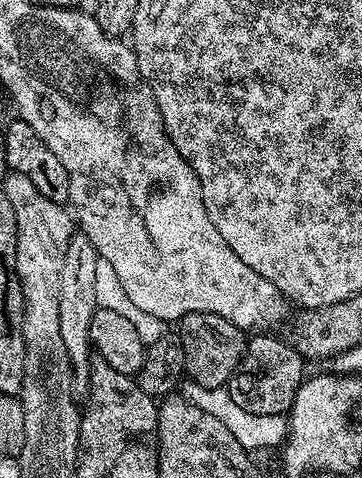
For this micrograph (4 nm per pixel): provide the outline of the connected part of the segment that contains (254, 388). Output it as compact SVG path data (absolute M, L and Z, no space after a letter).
M254 335L246 342L246 351L242 355L242 361L238 364L238 371L230 378L228 386L232 399L239 407L244 407L252 415L276 415L285 414L294 403L296 391L302 386L304 372L302 365L304 358L299 355L297 349L289 340L281 341L278 335Z

